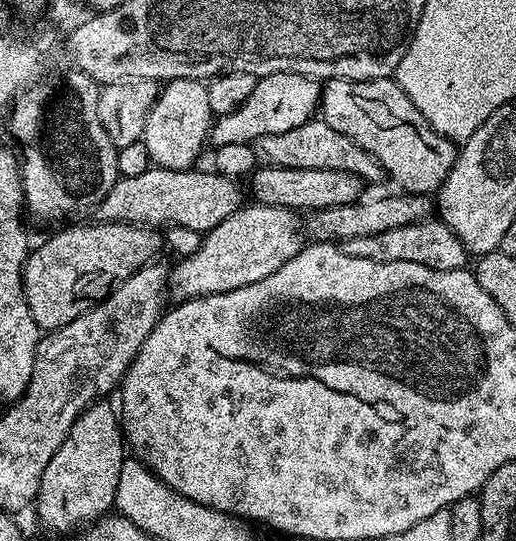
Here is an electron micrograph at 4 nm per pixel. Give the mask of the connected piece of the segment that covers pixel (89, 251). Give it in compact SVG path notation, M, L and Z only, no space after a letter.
M91 220L87 226L70 226L59 234L51 236L47 242L31 249L26 256L22 269L22 283L28 300L28 308L32 308L32 316L43 331L58 330L64 324L76 320L95 302L102 302L128 276L132 276L140 267L147 265L155 257L160 246L160 234L157 229L148 226L133 226L131 222L99 222Z

